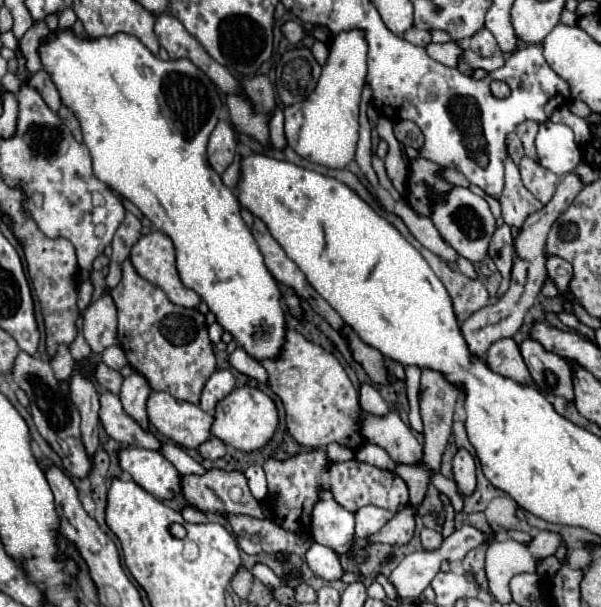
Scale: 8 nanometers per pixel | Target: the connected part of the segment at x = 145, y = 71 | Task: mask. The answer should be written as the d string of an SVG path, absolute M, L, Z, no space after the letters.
M71 27L51 31L39 45L37 53L43 69L49 73L61 95L61 103L67 105L81 123L83 141L93 157L95 177L137 205L159 231L171 237L183 285L201 295L215 313L217 323L229 331L251 357L257 361L277 357L285 335L285 313L281 307L279 285L265 267L263 255L249 227L241 219L237 197L223 185L221 175L209 165L207 141L175 133L171 121L167 121L167 113L163 113L163 105L159 105L159 81L163 81L167 73L179 73L179 77L183 77L183 59L161 61L137 37L127 33L89 39L77 37Z

